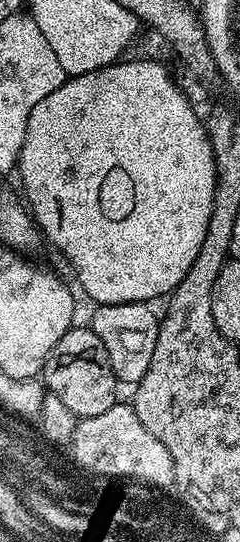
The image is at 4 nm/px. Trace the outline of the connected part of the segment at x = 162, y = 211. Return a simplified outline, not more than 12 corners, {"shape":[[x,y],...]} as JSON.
{"shape":[[165,65],[64,79],[17,163],[96,305],[170,296],[215,159]]}

